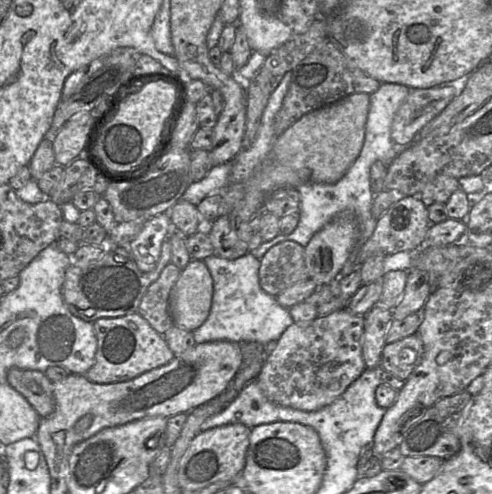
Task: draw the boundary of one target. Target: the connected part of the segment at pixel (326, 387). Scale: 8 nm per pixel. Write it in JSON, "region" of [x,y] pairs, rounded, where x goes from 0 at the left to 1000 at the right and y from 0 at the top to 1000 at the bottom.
{"region":[[[703,626],[681,630],[659,642],[644,642],[630,654],[606,656],[598,652],[577,670],[577,674],[571,678],[569,686],[563,692],[561,704],[549,719],[545,719],[520,771],[524,773],[526,781],[530,783],[543,806],[559,816],[616,832],[644,832],[677,816],[687,804],[691,804],[703,791],[711,777],[717,775],[744,747],[736,719],[738,676],[740,640],[713,636]]]}

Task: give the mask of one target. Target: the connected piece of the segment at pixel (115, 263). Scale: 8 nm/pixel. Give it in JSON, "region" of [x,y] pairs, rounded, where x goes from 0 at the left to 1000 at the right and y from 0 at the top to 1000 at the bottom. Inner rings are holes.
{"region":[[[341,480],[329,492],[325,522],[307,551],[289,551],[266,512],[250,500],[224,500],[179,534],[144,534],[136,543],[126,577],[128,607],[148,638],[187,654],[203,644],[276,634],[299,583],[343,532],[348,494]]]}

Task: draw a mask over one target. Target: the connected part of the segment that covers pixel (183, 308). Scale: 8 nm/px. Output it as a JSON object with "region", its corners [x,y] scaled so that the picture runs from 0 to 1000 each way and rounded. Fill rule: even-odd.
{"region":[[[388,526],[368,549],[343,605],[354,654],[394,670],[423,644],[433,605],[433,565],[413,526]]]}

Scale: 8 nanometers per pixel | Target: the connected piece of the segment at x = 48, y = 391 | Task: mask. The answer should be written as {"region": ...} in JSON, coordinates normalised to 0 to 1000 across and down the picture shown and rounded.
{"region":[[[22,745],[14,753],[14,769],[55,808],[83,846],[110,834],[108,773],[91,755],[75,749]]]}

